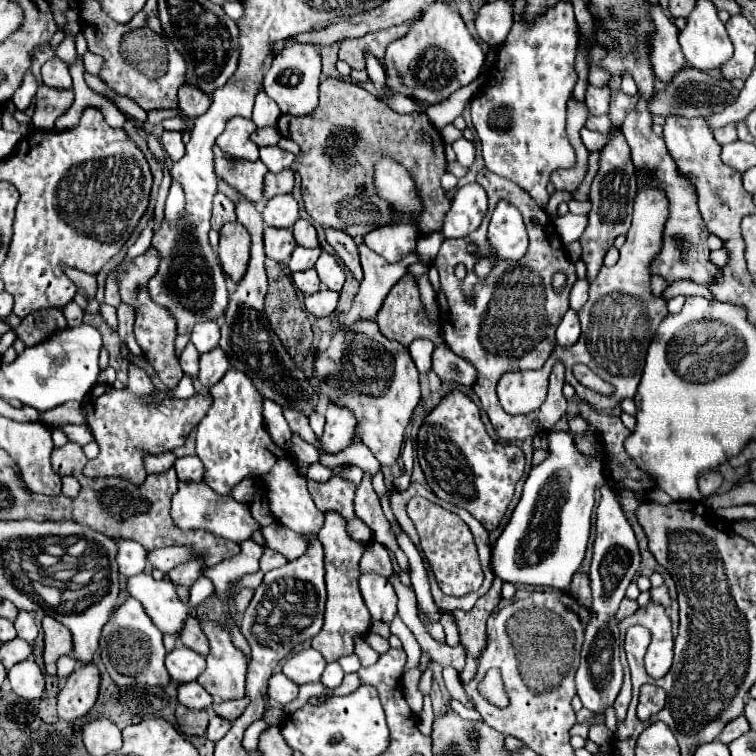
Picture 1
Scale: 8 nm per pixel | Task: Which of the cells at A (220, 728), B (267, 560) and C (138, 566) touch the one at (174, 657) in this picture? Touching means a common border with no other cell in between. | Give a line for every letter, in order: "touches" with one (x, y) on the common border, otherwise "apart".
A: apart
B: apart
C: apart

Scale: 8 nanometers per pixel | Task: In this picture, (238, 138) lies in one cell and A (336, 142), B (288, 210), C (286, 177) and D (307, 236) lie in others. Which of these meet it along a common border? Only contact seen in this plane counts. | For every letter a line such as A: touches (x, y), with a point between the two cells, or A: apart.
A: apart
B: apart
C: apart
D: apart

